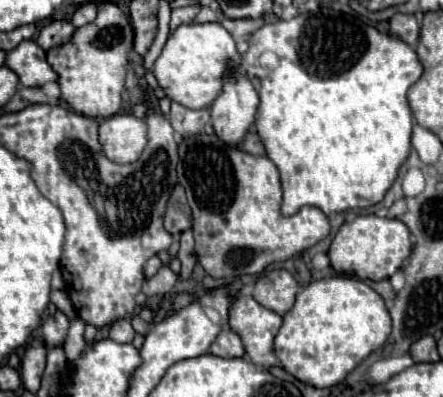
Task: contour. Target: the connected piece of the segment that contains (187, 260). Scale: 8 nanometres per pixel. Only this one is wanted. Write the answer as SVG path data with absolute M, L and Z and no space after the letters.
M185 230L181 234L181 248L177 258L181 260L181 272L179 272L179 280L189 280L193 274L193 266L195 266L195 252L193 252L193 234L191 230Z

